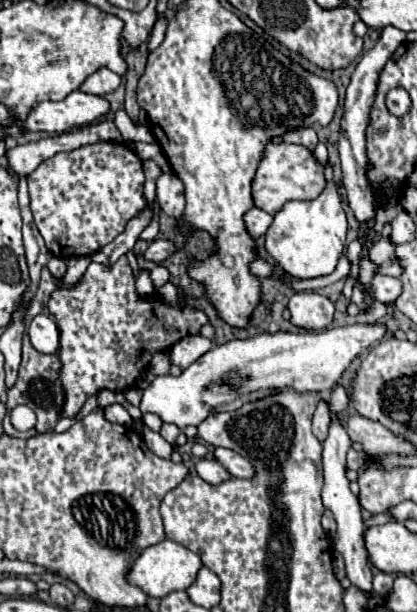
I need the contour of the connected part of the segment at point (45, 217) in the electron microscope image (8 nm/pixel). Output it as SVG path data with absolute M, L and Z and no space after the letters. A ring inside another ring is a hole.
M100 142L82 146L72 152L60 152L48 160L44 160L30 176L30 204L34 222L46 240L48 250L58 258L72 258L72 256L90 256L108 242L112 242L126 226L126 222L136 216L144 208L144 172L142 160L132 152L126 144L116 142Z

